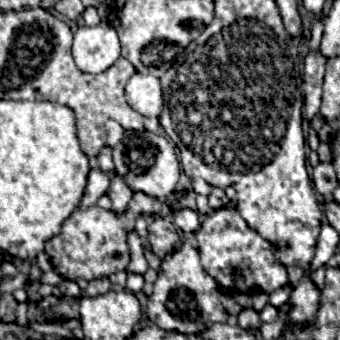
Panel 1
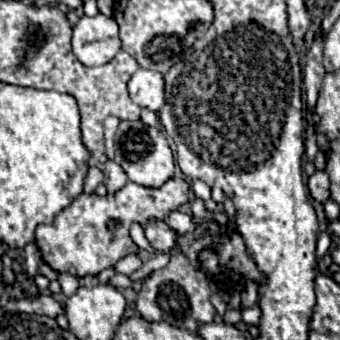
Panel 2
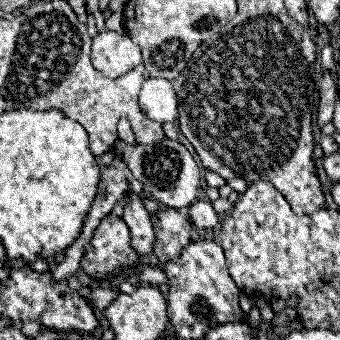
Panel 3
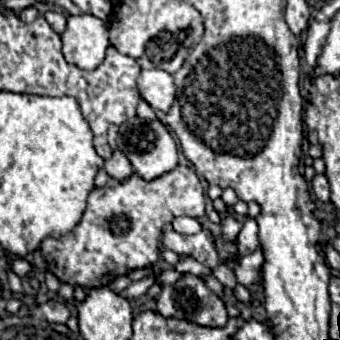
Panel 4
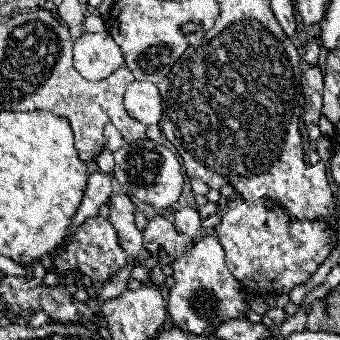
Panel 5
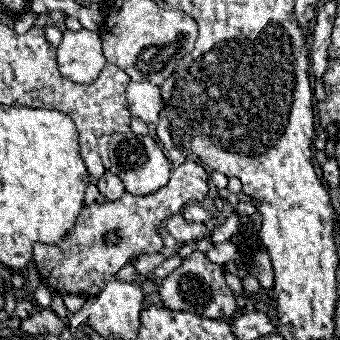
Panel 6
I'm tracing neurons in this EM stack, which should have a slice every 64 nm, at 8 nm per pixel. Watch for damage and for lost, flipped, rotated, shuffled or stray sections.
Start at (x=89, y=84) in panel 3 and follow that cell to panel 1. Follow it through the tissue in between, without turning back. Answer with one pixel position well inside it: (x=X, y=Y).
(x=26, y=55)

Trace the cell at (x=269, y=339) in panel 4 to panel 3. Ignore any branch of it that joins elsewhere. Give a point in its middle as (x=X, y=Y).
(x=239, y=337)

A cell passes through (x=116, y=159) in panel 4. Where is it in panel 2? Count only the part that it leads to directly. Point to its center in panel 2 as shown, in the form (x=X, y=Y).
(x=115, y=178)

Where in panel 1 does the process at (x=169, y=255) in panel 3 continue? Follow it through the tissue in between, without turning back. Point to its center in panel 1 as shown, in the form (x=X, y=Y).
(x=164, y=236)

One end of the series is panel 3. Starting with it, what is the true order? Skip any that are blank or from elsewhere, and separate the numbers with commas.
3, 5, 1, 2, 6, 4

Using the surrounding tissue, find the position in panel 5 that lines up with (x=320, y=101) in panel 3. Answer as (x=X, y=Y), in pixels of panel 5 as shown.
(x=304, y=107)

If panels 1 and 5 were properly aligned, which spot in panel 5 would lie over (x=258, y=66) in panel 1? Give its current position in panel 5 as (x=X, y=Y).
(x=257, y=68)

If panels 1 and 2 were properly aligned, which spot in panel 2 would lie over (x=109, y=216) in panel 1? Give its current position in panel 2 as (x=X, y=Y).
(x=102, y=210)

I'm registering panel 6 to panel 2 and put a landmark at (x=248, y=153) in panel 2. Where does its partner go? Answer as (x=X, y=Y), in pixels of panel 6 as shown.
(x=259, y=140)

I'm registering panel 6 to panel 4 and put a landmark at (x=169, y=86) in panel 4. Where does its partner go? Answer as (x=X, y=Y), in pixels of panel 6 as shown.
(x=161, y=97)

